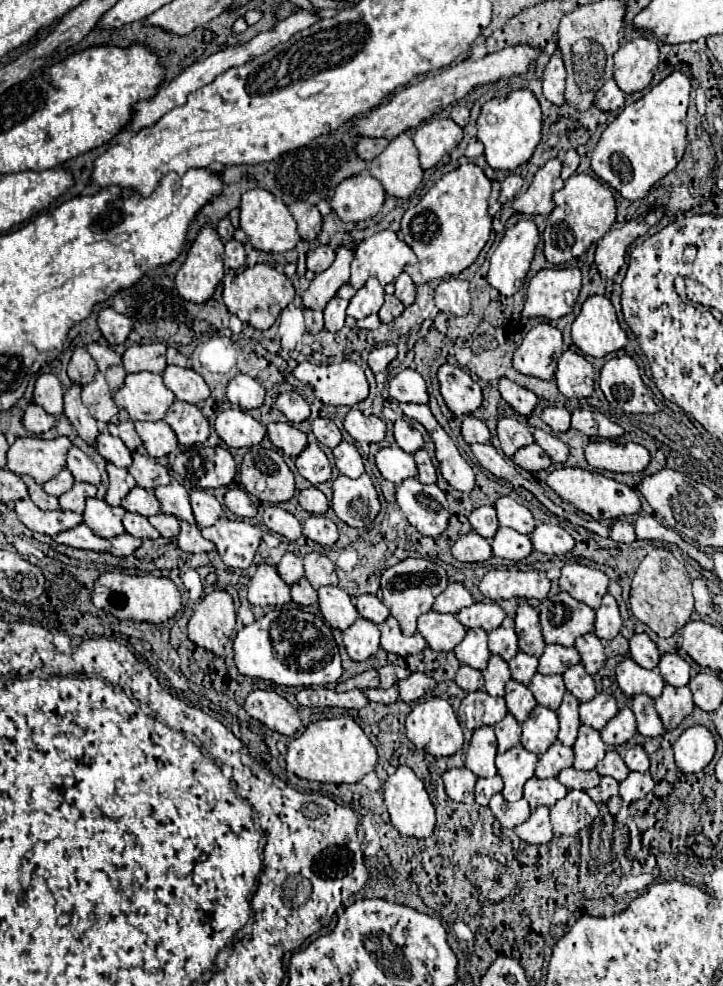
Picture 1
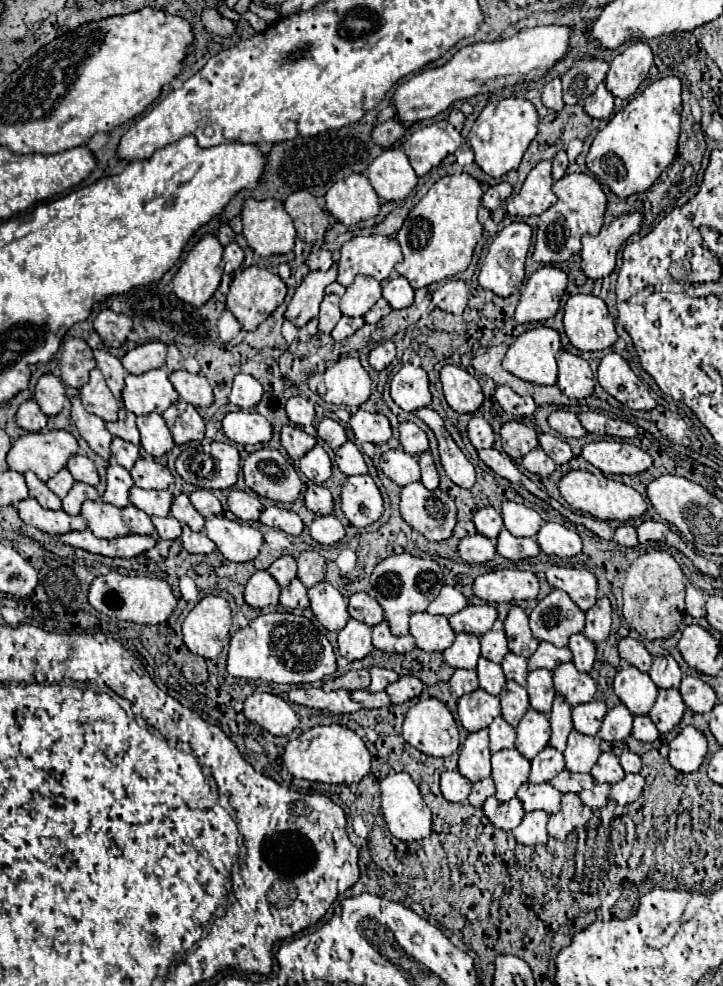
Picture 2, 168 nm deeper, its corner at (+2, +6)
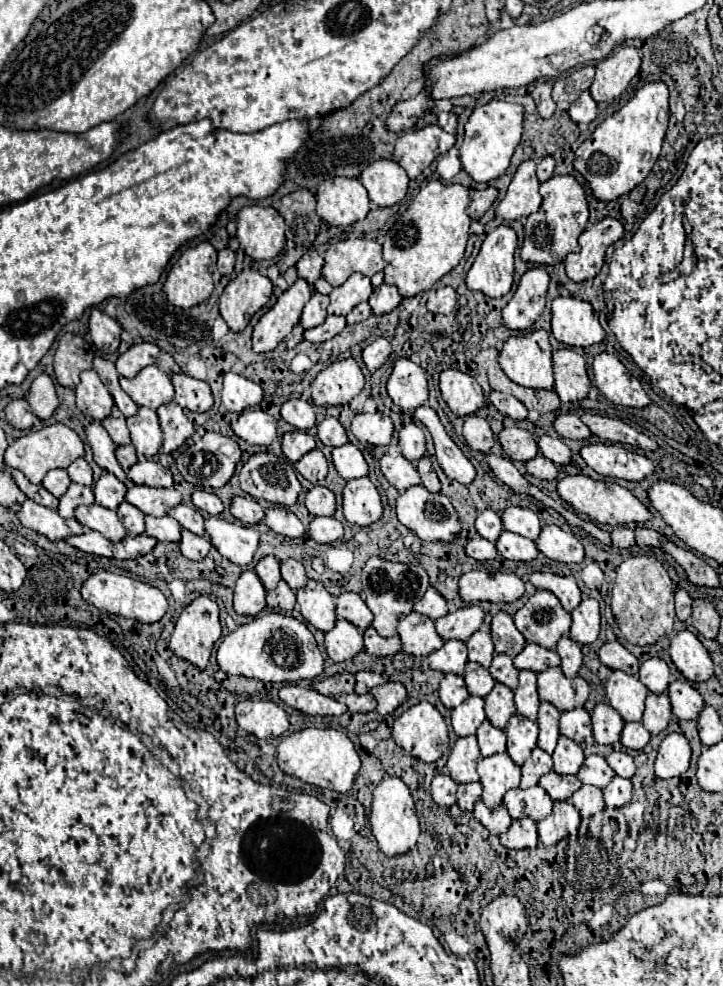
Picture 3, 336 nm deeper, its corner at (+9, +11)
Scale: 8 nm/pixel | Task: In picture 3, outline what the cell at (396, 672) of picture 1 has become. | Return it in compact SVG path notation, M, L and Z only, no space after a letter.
M359 671L357 673L357 685L355 685L355 693L367 693L371 687L385 683L385 679L379 673L371 673L371 671Z

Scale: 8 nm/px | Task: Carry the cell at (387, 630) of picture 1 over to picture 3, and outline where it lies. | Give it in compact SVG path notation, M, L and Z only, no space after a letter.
M369 627L363 633L363 637L365 637L365 651L371 653L371 655L385 657L385 655L395 655L397 651L401 651L401 639L399 639L399 635L381 637L381 635L377 635L377 631L373 627Z

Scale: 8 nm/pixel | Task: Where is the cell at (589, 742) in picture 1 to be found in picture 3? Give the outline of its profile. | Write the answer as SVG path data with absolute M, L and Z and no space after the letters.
M561 735L559 741L557 741L557 747L553 751L553 769L555 773L561 773L561 775L575 775L581 765L585 761L585 753L583 753L583 747L579 743L575 743L573 739Z

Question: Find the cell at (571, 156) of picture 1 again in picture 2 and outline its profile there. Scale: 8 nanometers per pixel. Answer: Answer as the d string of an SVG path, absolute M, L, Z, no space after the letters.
M560 150L560 152L554 156L554 160L552 160L552 178L554 178L554 180L560 180L560 178L564 176L564 172L566 172L566 166L568 166L566 152Z

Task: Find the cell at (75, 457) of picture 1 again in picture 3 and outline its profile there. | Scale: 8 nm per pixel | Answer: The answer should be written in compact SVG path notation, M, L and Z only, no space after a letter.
M83 457L75 459L75 461L67 467L67 473L69 473L71 481L75 481L75 483L81 483L81 485L91 485L91 483L93 483L91 467L87 465L87 461L85 461Z

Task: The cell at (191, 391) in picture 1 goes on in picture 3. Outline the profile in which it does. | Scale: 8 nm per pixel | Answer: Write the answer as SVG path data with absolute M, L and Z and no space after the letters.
M177 373L171 377L175 387L175 401L193 413L203 413L213 407L213 395L205 381L199 381L191 375Z

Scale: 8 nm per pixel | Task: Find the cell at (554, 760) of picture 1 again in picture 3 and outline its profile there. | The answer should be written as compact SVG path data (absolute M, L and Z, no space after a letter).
M535 747L533 753L529 755L529 759L523 763L523 777L521 777L521 789L527 789L527 787L533 787L537 785L539 777L549 773L553 769L553 761L551 761L551 755L545 753L541 747Z

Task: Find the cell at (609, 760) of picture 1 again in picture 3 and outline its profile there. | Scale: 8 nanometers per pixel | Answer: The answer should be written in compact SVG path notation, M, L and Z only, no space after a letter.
M589 755L585 759L585 763L583 763L583 767L579 769L577 777L579 777L581 783L595 785L595 787L603 789L615 777L615 771L607 765L605 757L601 757L601 755Z

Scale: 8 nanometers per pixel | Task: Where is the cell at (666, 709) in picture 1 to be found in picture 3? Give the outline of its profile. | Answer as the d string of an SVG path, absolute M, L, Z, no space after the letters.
M647 693L643 725L651 735L657 735L659 731L663 731L669 725L671 715L673 715L673 711L671 711L671 703L669 703L667 693L661 693L661 695Z

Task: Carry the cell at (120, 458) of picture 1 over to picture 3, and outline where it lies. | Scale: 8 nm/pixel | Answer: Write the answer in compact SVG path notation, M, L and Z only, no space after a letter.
M129 443L129 445L125 445L125 447L117 447L117 461L119 461L119 465L127 471L135 461L137 461L137 457L135 457L135 447Z

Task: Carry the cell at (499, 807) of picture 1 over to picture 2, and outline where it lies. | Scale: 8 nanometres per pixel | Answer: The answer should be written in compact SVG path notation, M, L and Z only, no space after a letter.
M490 796L484 802L482 812L496 828L500 828L504 832L514 830L524 818L524 810L520 808L520 800L518 798L512 798L508 802L498 802L494 796Z

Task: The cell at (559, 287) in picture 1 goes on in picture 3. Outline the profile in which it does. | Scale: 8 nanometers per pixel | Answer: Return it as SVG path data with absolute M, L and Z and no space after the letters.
M543 267L529 269L513 295L513 299L503 309L503 323L509 329L527 329L545 309L549 275Z

